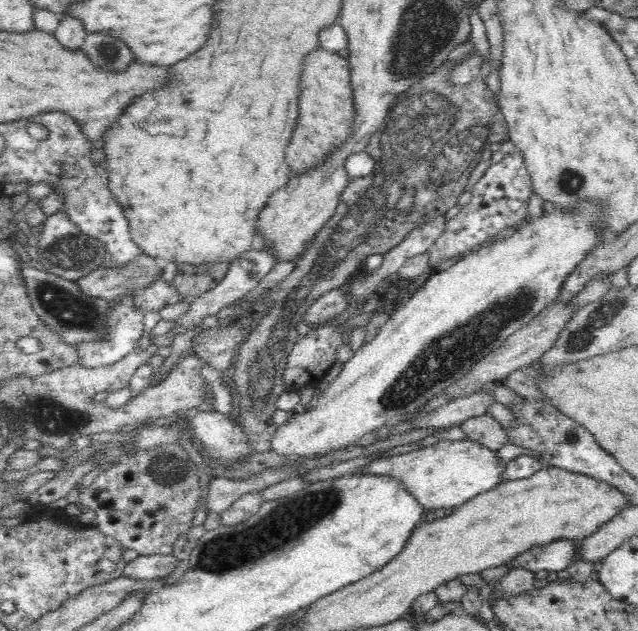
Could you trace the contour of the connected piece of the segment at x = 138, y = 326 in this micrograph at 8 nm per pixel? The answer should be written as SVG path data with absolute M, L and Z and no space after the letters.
M129 296L122 300L116 301L116 304L110 308L108 320L108 334L104 334L101 339L92 339L91 341L82 341L77 344L77 349L80 355L78 363L88 368L98 368L101 366L110 366L119 360L122 360L130 353L134 353L134 348L138 346L138 340L142 336L143 331L147 330L151 322L145 314L137 310L135 306L136 297Z

